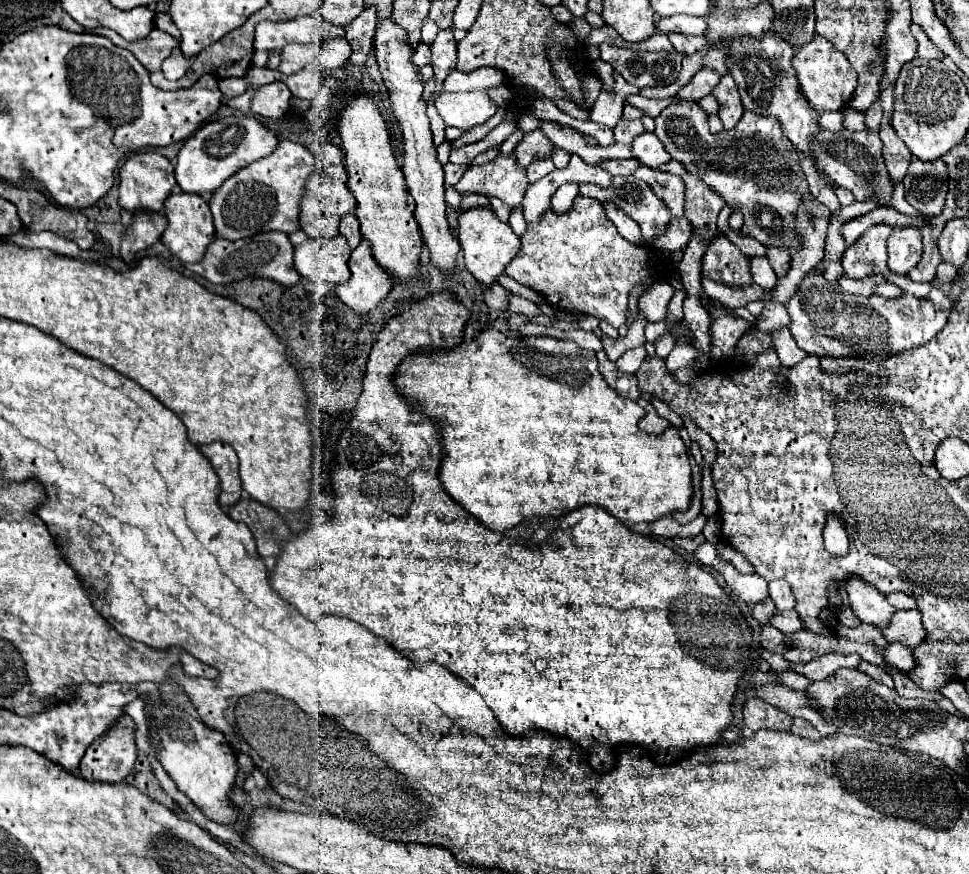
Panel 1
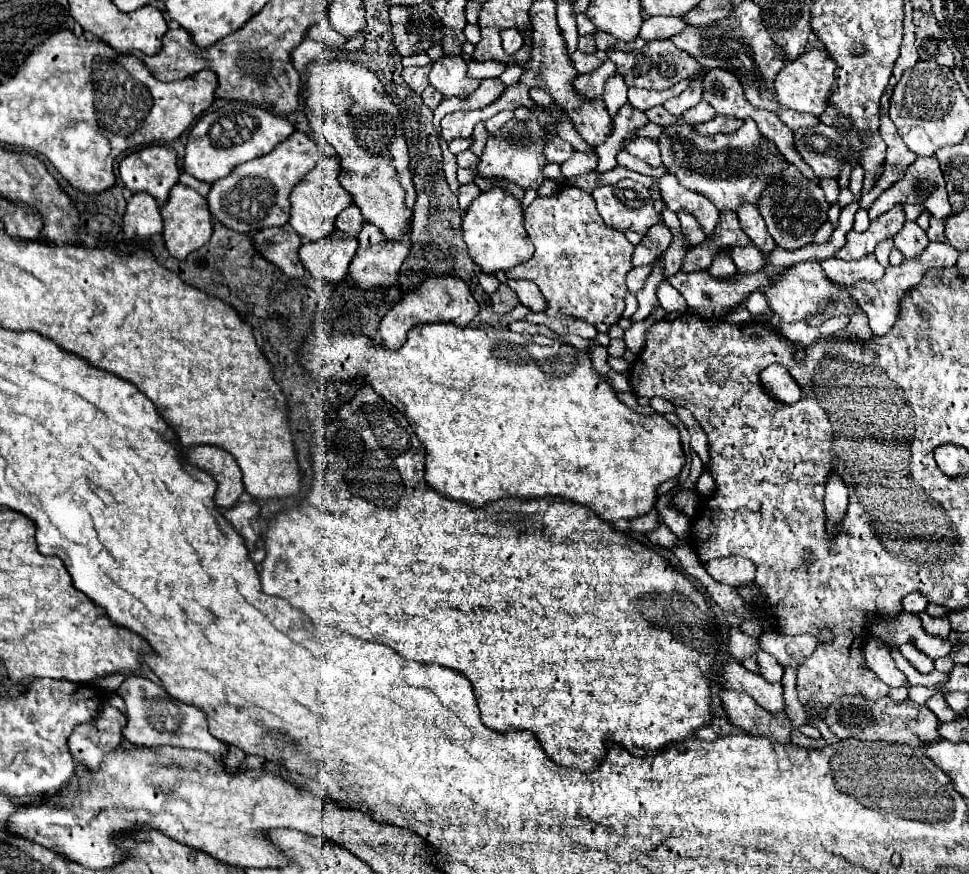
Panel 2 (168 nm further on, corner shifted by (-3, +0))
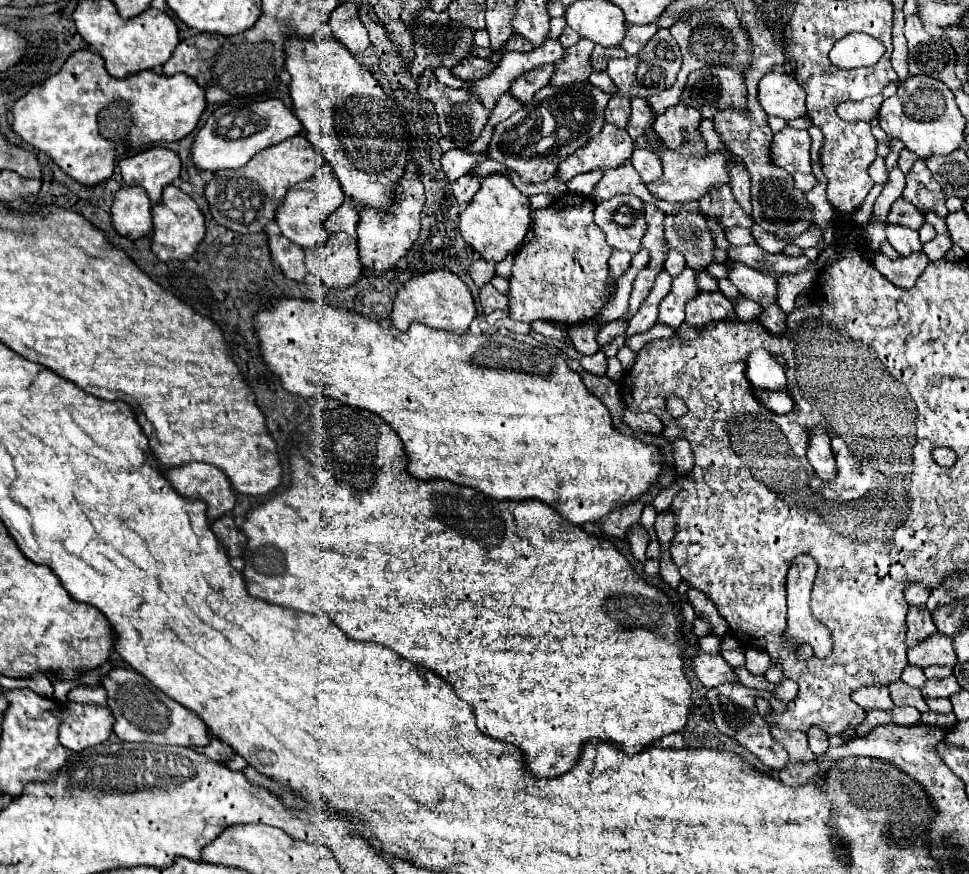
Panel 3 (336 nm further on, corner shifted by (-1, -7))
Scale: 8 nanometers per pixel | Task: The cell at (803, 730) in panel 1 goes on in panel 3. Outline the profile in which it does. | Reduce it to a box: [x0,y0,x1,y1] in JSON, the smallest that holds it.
[779,762,817,786]

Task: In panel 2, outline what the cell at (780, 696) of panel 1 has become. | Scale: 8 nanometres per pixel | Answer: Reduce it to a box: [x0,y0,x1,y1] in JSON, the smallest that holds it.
[717,659,785,713]

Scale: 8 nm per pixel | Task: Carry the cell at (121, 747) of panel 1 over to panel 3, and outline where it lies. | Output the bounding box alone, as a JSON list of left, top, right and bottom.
[61,702,113,752]

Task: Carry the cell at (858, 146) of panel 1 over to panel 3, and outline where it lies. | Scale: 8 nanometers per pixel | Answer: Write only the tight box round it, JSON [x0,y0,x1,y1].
[771,128,811,172]

